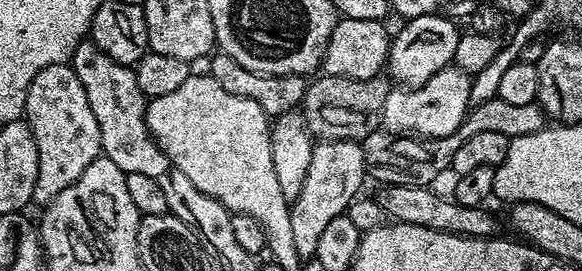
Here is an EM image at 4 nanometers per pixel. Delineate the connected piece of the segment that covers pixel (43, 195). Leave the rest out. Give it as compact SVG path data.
M50 64L34 76L30 88L26 92L23 121L28 123L30 132L34 132L34 144L38 144L38 180L34 184L32 202L43 208L62 192L62 188L70 188L92 161L101 157L100 133L98 120L94 120L94 112L90 112L90 104L86 100L86 88L82 88L78 76L68 64Z

